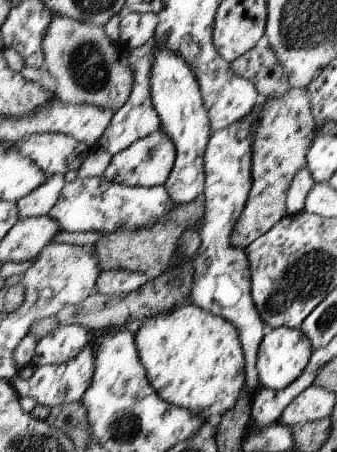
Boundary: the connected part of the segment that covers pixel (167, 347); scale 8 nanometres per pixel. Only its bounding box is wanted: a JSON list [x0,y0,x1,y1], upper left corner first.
[134,303,246,420]

